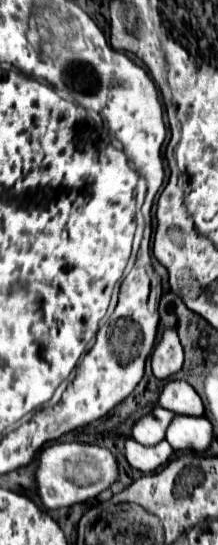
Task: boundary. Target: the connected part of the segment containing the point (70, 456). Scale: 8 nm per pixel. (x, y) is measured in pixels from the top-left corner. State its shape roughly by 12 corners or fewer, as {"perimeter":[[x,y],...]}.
{"perimeter":[[58,443],[38,457],[48,509],[88,501],[118,479],[98,445]]}

